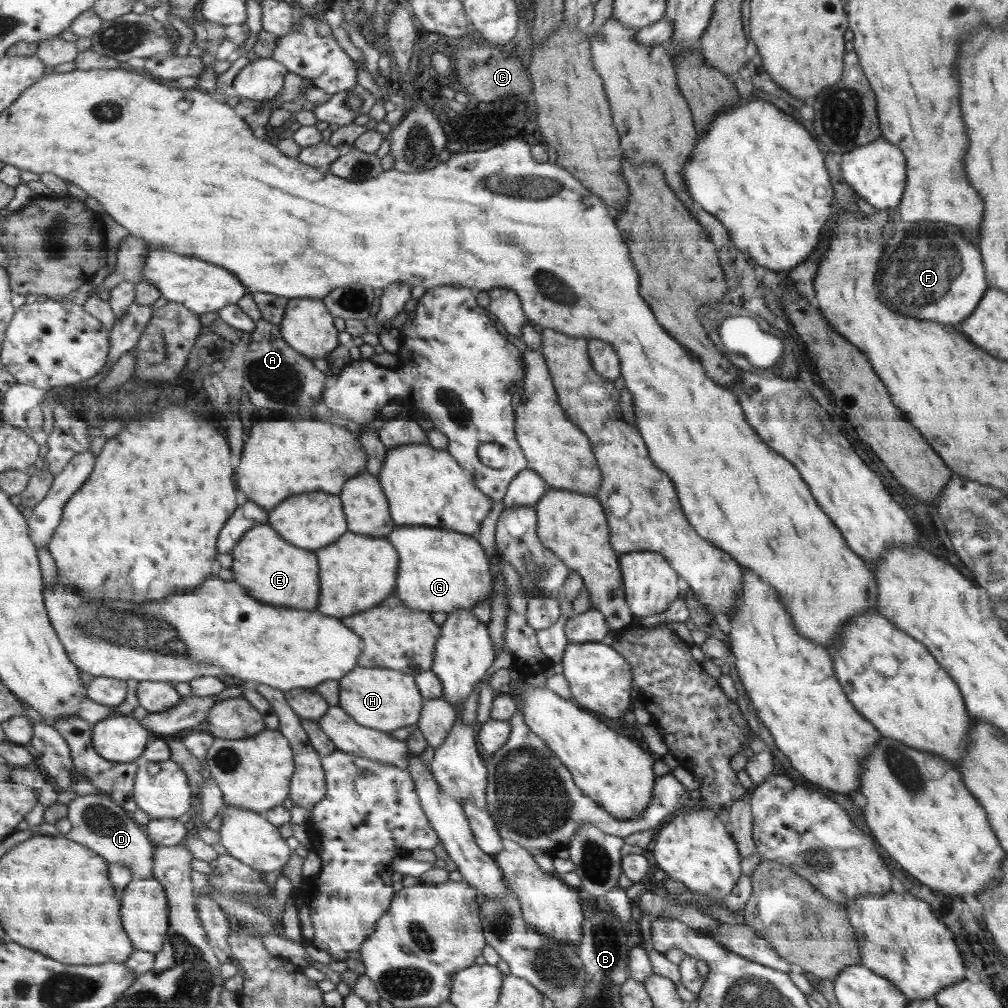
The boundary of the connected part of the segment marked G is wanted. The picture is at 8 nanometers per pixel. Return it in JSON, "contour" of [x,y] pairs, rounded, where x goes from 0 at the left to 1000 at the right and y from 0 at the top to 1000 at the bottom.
{"contour":[[[409,521],[409,522],[393,522],[388,530],[383,532],[383,535],[387,540],[391,540],[391,544],[395,546],[395,552],[399,556],[399,571],[395,571],[395,587],[391,591],[397,593],[397,595],[403,595],[403,599],[407,599],[407,604],[423,606],[423,607],[450,607],[454,604],[464,604],[468,605],[468,602],[473,601],[474,597],[478,597],[480,594],[486,593],[488,591],[488,571],[486,570],[486,565],[484,563],[484,556],[482,550],[480,549],[480,544],[472,536],[472,532],[462,531],[461,529],[452,528],[448,525],[438,525],[429,524],[424,522]]]}

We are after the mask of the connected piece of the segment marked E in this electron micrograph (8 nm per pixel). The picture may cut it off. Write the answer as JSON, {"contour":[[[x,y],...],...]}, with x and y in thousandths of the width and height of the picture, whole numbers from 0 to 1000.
{"contour":[[[264,518],[248,524],[232,542],[230,549],[231,576],[239,579],[249,591],[276,602],[300,603],[300,605],[313,603],[313,599],[315,599],[315,558],[313,558],[313,552],[310,548],[306,548],[306,545],[287,540],[271,521]]]}

